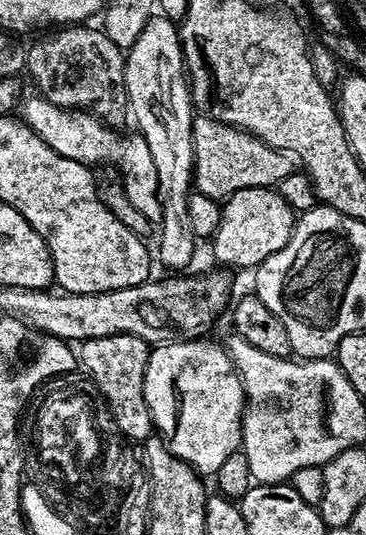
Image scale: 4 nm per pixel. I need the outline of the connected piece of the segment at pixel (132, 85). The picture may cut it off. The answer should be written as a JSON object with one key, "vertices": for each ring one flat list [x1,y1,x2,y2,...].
{"vertices":[[154,16,149,23,139,32,139,40,128,47,125,54,125,81,123,94,129,97,129,106,133,109,133,118,137,121,136,129,147,140,147,148,151,148,151,160,155,160,155,176,157,177,157,195,161,201,161,220,159,234,161,239,155,246,155,254,161,257,165,266,170,266,170,271,181,272,184,266,193,262,193,253,199,246,199,239,191,228,191,220,187,213,187,200,191,193,193,180,193,119,195,107,187,71,185,68,185,54,181,51,181,35,178,23,172,22,164,16]]}

